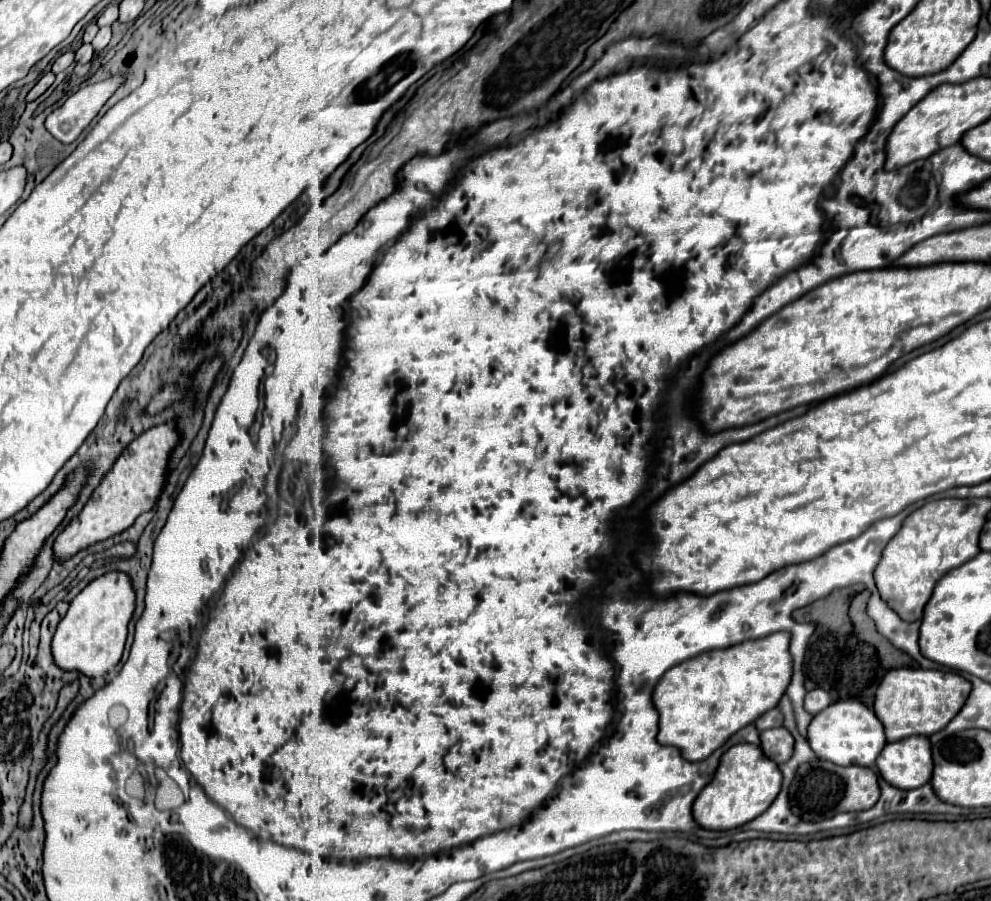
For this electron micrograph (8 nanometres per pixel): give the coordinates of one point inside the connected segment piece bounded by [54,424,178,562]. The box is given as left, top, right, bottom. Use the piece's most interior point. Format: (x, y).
(134, 483)

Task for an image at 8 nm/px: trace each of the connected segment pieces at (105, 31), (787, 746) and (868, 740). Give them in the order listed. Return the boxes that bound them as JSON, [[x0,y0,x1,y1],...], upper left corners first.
[[92,26,112,50],[760,726,794,764],[808,700,886,768]]

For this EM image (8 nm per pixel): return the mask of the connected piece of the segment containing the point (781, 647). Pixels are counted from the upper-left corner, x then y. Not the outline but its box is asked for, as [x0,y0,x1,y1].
[652,632,792,762]

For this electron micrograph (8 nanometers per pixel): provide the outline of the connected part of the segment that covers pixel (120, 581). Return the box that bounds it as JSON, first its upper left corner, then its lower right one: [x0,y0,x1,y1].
[52,572,134,678]

